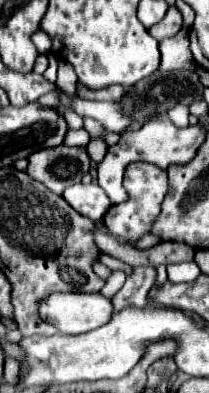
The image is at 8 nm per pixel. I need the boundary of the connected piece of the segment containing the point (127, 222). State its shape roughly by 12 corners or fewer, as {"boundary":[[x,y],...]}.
{"boundary":[[130,163],[130,199],[112,205],[104,225],[136,243],[150,233],[168,193],[164,169]]}

